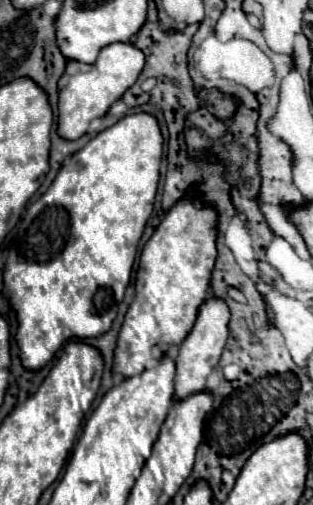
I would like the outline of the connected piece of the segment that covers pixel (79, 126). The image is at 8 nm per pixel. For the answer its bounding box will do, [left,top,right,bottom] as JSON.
[58,42,146,140]

